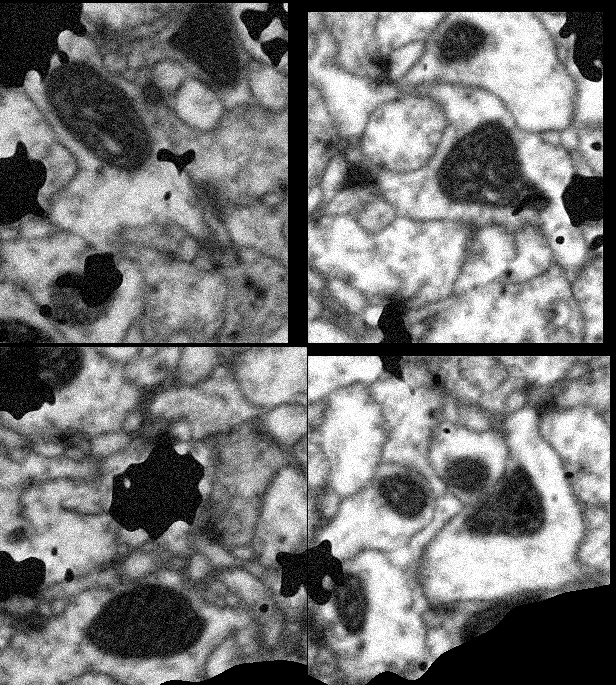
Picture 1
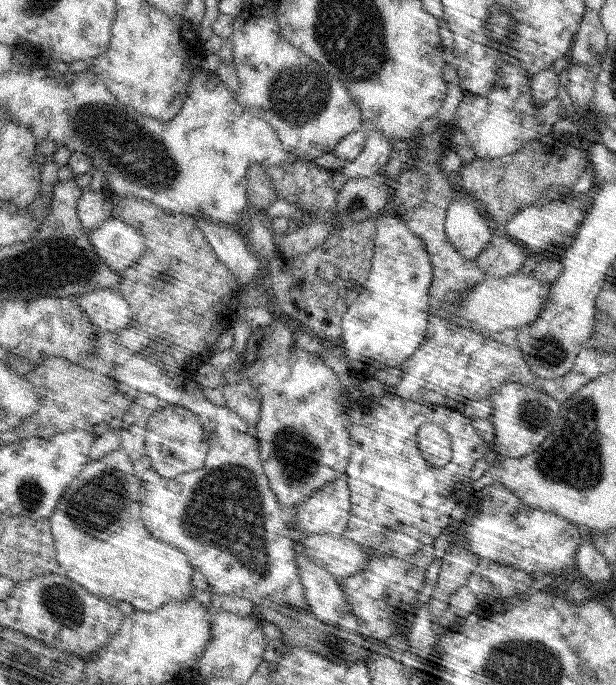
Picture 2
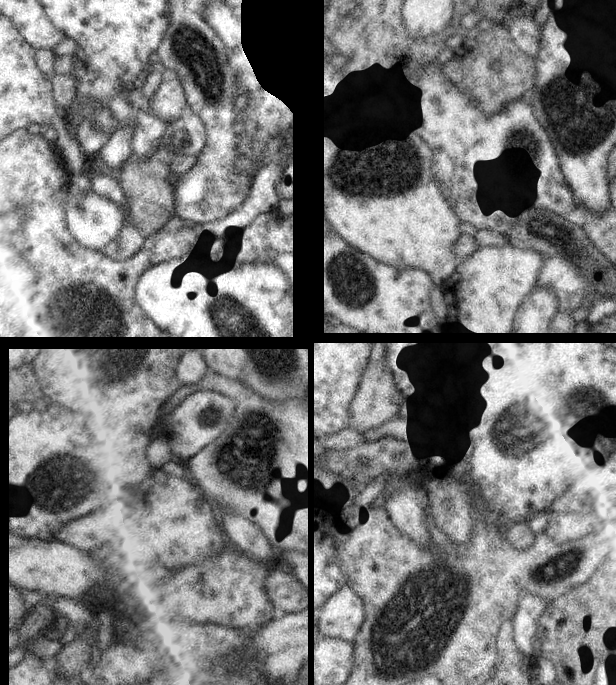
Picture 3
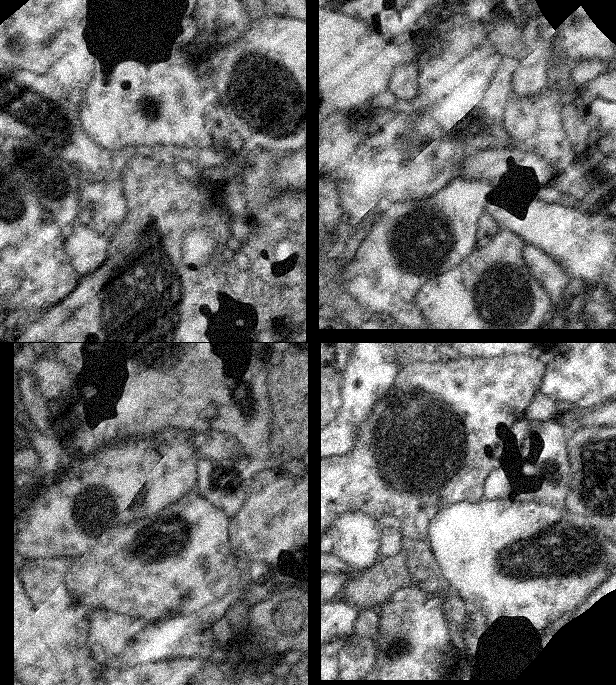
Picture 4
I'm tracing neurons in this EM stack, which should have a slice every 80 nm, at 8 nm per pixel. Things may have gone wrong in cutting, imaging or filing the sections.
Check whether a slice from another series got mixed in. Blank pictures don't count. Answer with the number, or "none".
none

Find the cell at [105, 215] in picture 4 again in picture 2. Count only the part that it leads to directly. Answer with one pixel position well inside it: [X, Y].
[108, 310]

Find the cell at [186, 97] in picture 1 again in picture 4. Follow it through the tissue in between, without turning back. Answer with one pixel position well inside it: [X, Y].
[88, 250]

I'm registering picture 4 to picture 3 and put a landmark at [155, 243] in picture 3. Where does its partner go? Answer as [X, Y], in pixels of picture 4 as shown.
[412, 560]

